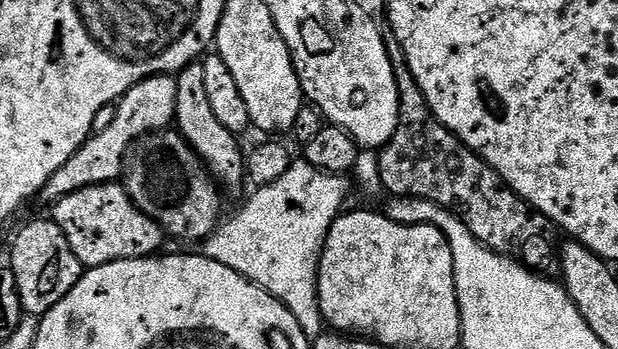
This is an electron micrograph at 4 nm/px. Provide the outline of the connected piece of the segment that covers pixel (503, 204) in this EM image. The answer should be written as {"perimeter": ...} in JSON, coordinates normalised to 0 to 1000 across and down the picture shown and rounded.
{"perimeter":[[[629,77],[620,83],[620,97],[625,155],[647,261],[647,347],[641,381],[613,438],[620,547],[636,550],[641,567],[696,573],[741,622],[746,645],[757,650],[756,673],[807,734],[840,745],[869,785],[905,782],[901,668],[893,633],[830,550],[772,436],[761,433],[727,367],[707,350],[670,212],[663,212],[657,143],[650,143],[644,97]]]}

